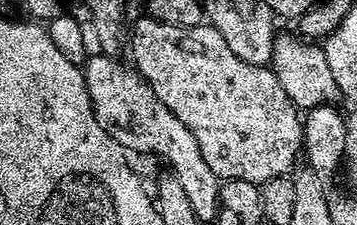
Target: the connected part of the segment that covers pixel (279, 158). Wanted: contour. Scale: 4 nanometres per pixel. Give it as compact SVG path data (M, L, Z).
M147 17L137 18L133 23L136 24L132 27L131 62L135 70L151 85L162 105L194 133L203 160L220 180L241 179L259 185L279 175L287 176L297 166L296 158L302 155L302 119L271 66L259 67L242 61L242 57L226 45L222 33L211 25L175 27Z

